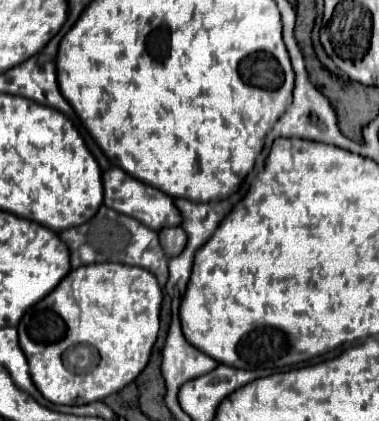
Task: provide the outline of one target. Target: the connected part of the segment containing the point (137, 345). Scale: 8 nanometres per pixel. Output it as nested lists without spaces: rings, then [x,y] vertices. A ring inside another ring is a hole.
[[[91,263],[71,269],[69,275],[41,301],[37,301],[19,321],[19,345],[29,363],[29,375],[39,393],[57,405],[85,405],[91,401],[101,401],[107,395],[121,391],[131,383],[147,365],[151,347],[159,331],[159,309],[163,301],[163,291],[149,271],[141,267],[131,267],[123,263]],[[73,345],[91,345],[99,351],[99,365],[85,375],[71,373],[63,367],[61,355]]]

